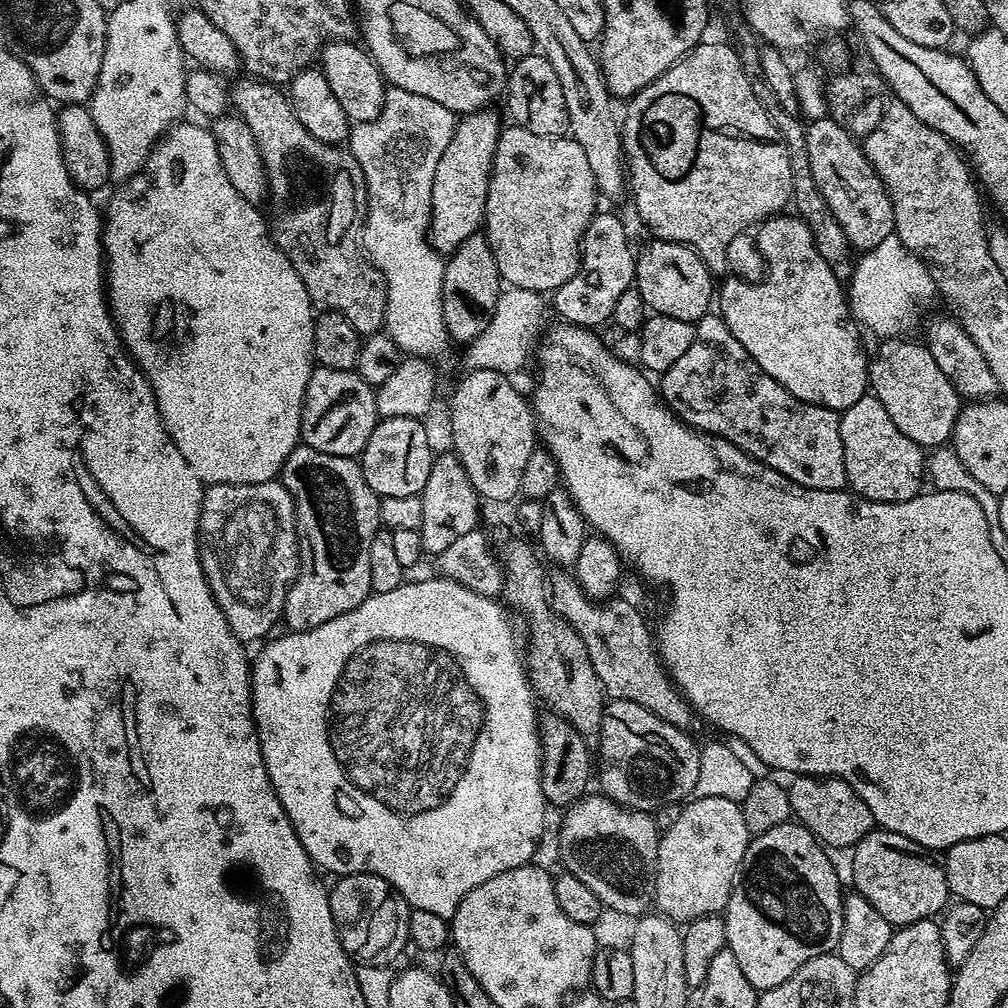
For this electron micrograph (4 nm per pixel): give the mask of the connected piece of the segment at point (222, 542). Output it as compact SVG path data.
M279 479L261 484L213 484L203 495L200 561L206 582L232 633L242 642L263 641L283 617L288 586L300 567L295 523L276 516L268 501L268 496L283 497L284 486Z

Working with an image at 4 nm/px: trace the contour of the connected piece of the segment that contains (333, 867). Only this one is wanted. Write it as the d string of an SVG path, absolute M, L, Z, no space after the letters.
M445 578L436 579L438 580L420 580L417 584L405 582L394 590L375 592L368 595L354 610L350 610L346 614L338 614L338 618L330 618L330 622L322 622L322 626L285 631L285 636L280 636L277 640L269 639L263 645L265 648L251 661L250 671L252 674L252 717L256 719L256 733L258 734L258 742L262 746L262 758L266 762L270 782L274 786L282 806L288 809L290 822L312 863L316 865L317 869L323 870L325 873L327 873L326 871L340 872L336 874L372 872L375 876L380 877L385 885L393 884L396 887L393 889L406 901L409 909L429 911L439 918L450 918L458 910L462 898L466 898L466 894L470 894L470 890L474 890L482 882L486 882L498 874L510 871L511 868L529 863L535 857L532 855L536 852L536 843L539 842L540 835L544 832L546 801L540 781L542 749L538 731L538 715L536 716L535 702L537 703L537 701L534 699L532 681L526 671L525 661L522 659L522 644L520 648L520 640L516 637L516 628L512 625L513 617L510 615L509 609L499 599L478 594L474 590L460 585L458 581Z

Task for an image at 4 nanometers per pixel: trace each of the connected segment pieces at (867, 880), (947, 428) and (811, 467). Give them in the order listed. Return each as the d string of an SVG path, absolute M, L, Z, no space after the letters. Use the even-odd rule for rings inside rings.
M883 830L867 832L851 849L853 889L894 926L939 917L949 903L943 863L935 864L919 856L924 855L921 852L920 845L910 838Z
M888 338L883 341L884 344L876 352L876 357L871 357L868 366L868 383L870 385L871 395L886 406L886 414L906 434L906 438L919 444L921 449L935 450L941 446L947 445L952 438L952 431L956 425L956 419L962 407L962 397L954 390L952 383L938 370L938 362L934 362L932 351L923 343L911 344L908 338Z
M701 315L696 321L696 340L690 346L690 350L686 350L686 354L682 354L682 358L678 358L678 362L674 362L674 366L670 366L670 370L663 373L661 384L658 384L658 392L665 404L688 425L689 428L720 437L721 440L728 440L736 448L740 448L747 456L754 460L760 461L761 464L768 468L773 468L778 474L782 474L788 480L793 480L796 484L801 484L803 488L817 488L818 490L830 490L831 492L839 492L848 483L848 475L844 469L844 451L842 450L842 434L840 433L840 413L834 411L833 408L823 408L817 404L807 404L798 398L794 398L784 389L780 383L774 378L770 378L770 374L766 374L758 366L758 362L754 362L754 358L742 346L742 342L738 342L738 338L734 338L734 334L730 334L730 330L726 326L723 315L716 316Z

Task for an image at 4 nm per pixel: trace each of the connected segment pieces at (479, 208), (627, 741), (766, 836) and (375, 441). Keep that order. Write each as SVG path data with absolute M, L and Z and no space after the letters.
M492 110L467 113L457 123L456 132L438 162L432 191L432 247L441 254L451 254L484 224L488 183L498 146L502 123Z
M609 699L604 705L598 745L598 776L600 772L603 795L629 810L647 813L661 808L663 804L687 801L696 791L700 765L700 748L688 735L685 729L675 728L670 722L646 710L646 706L638 706L638 702Z
M799 822L779 824L770 830L753 835L751 839L749 839L744 860L740 863L738 873L740 881L732 889L732 893L728 899L728 907L723 913L723 917L724 925L726 926L726 934L728 935L726 946L734 954L734 958L738 958L738 966L742 966L742 971L746 974L746 978L750 978L750 982L757 990L778 986L782 982L786 982L786 978L793 976L803 964L810 962L810 958L827 956L837 951L840 935L842 934L842 910L844 909L845 893L843 891L840 892L840 876L836 873L835 866L828 861L827 854L829 855L822 847L820 841L813 836L810 829L805 828L804 825Z
M385 416L374 426L364 451L358 457L358 463L370 490L377 498L406 498L419 496L430 478L434 459L432 444L428 441L428 432L417 418Z

